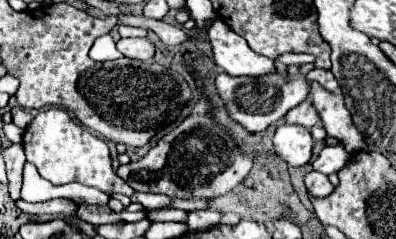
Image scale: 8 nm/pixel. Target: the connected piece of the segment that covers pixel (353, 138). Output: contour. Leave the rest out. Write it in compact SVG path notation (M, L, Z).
M310 82L308 98L312 100L312 106L318 110L318 116L328 136L338 138L350 154L358 150L366 150L366 144L360 132L356 130L356 126L352 124L350 112L344 106L342 94L328 92L318 82Z

